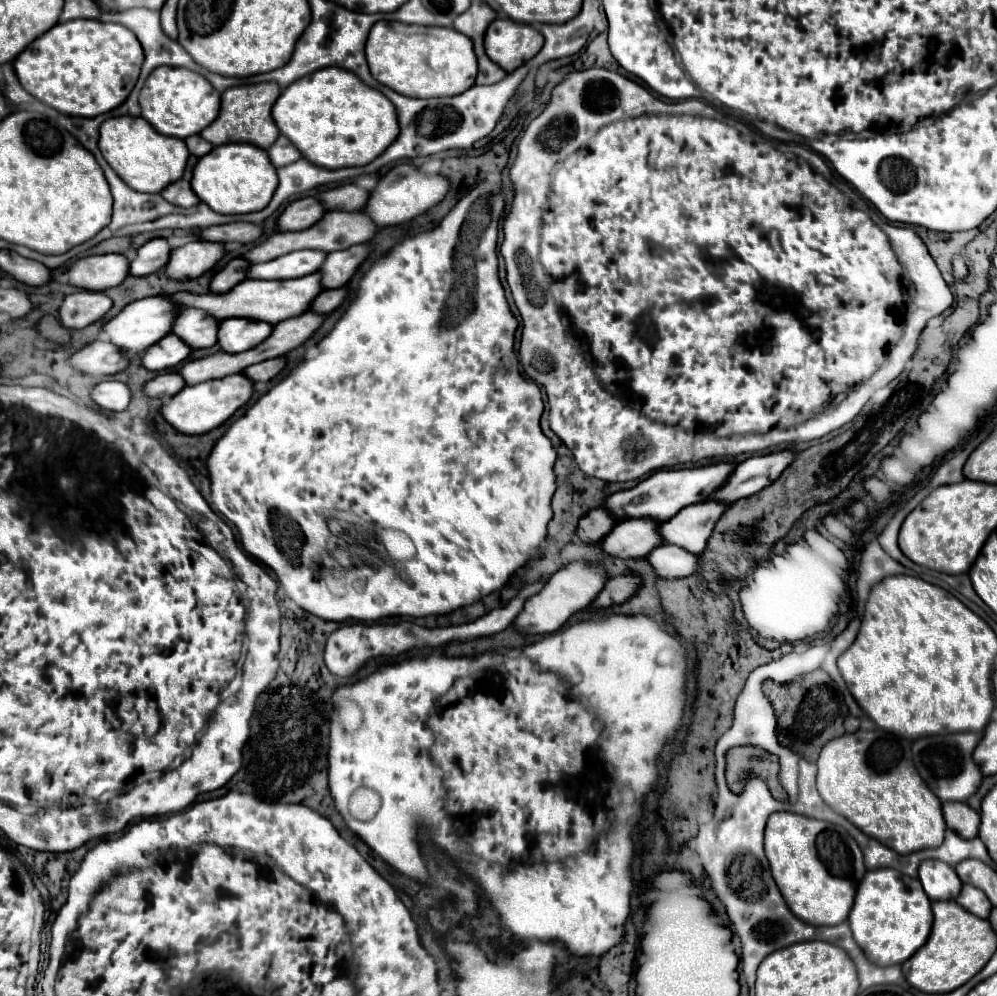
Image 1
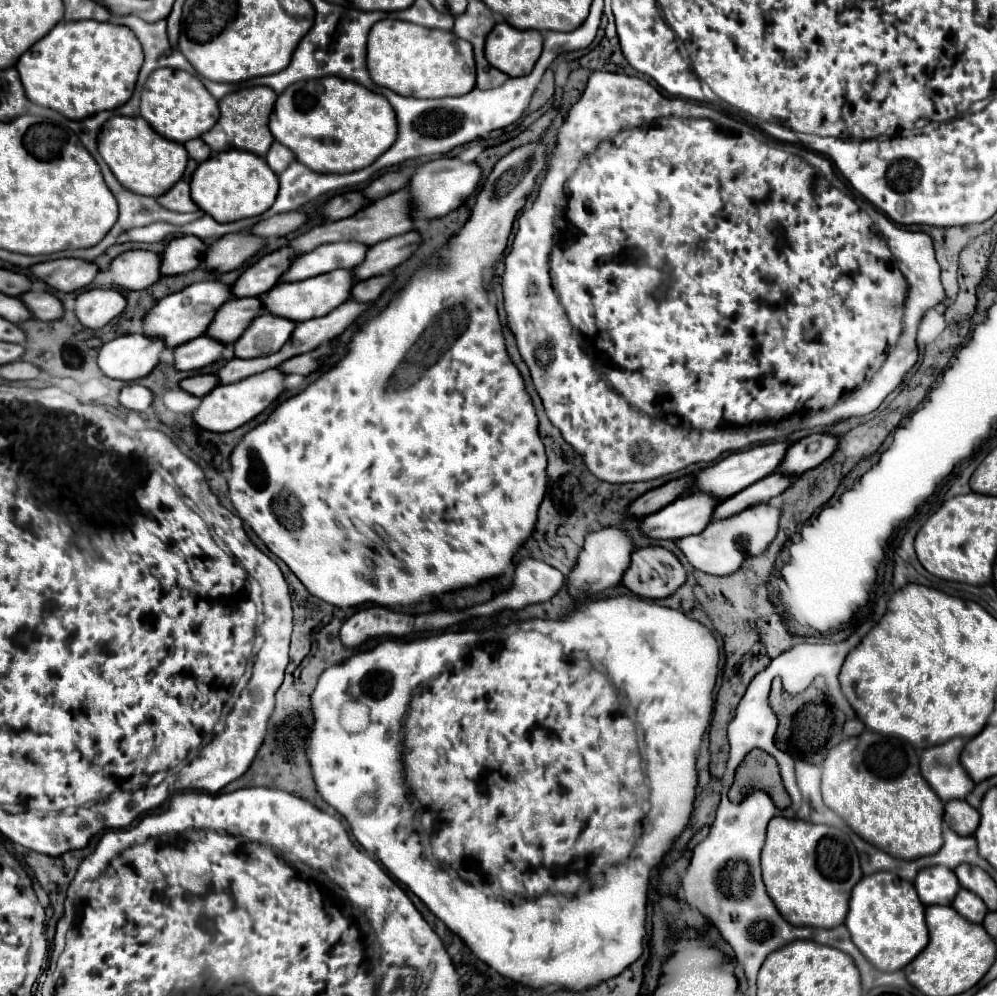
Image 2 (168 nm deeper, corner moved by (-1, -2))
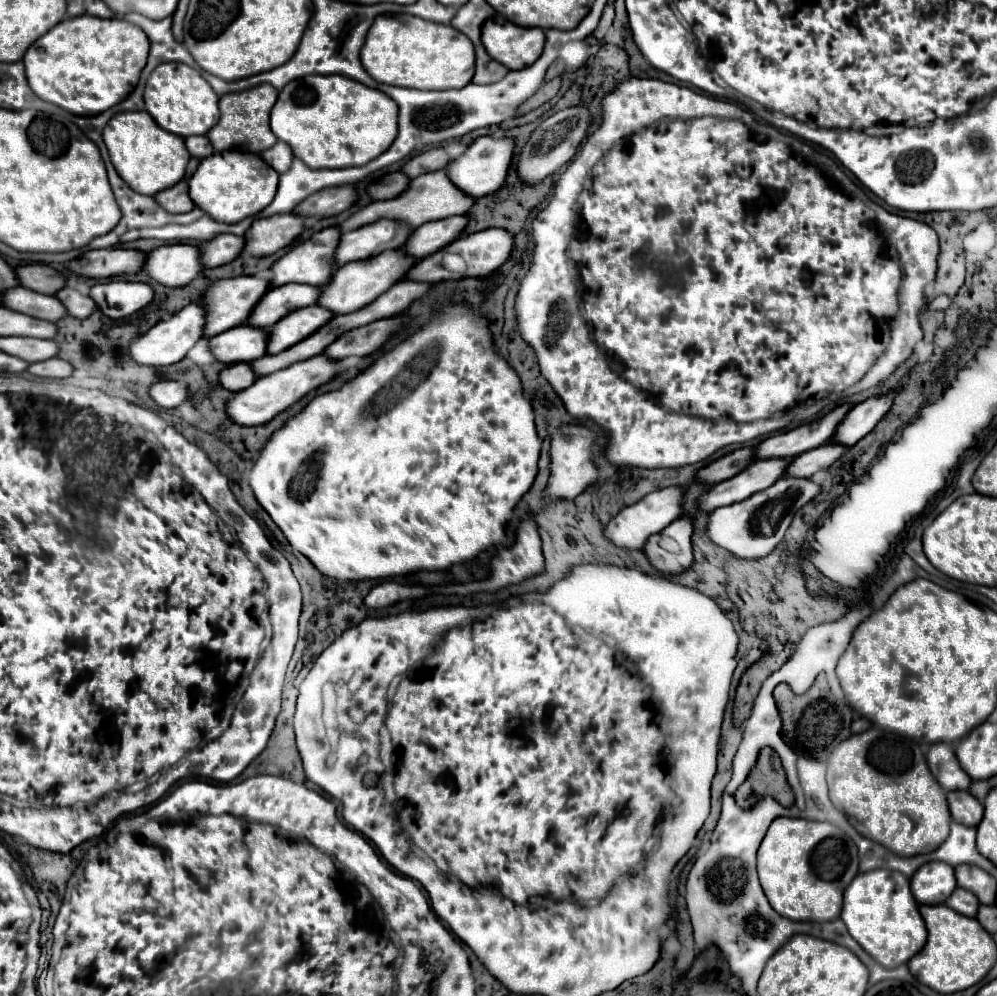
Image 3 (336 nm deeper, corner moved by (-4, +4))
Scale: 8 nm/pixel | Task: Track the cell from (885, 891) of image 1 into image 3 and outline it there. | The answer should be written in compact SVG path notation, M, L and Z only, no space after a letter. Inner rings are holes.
M870 870L858 874L844 892L840 918L850 936L882 966L896 968L906 964L926 944L926 926L918 912L918 904L910 894L908 878L892 870Z

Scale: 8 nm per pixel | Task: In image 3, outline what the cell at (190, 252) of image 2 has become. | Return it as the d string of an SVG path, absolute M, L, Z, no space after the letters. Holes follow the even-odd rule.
M220 234L218 238L210 240L202 248L202 264L206 268L216 268L236 260L246 246L246 238L234 234Z

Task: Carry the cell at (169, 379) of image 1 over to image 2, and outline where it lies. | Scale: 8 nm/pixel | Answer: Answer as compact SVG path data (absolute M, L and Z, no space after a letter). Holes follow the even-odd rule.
M197 374L197 376L191 376L191 378L185 378L179 382L181 388L193 396L205 396L211 388L215 388L215 376L211 374Z

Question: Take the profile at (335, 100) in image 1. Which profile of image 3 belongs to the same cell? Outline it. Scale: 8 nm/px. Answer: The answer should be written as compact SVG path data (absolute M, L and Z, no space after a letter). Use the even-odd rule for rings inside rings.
M340 74L328 76L306 76L302 80L294 80L280 90L278 102L272 108L270 126L278 140L290 144L296 158L300 158L308 168L348 168L348 166L362 166L374 160L378 154L386 152L396 138L398 126L398 106L396 102L382 94L380 90L362 86L352 78Z

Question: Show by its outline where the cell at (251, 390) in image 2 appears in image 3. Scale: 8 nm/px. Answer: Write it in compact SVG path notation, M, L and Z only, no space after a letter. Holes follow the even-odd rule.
M320 354L314 356L310 360L304 362L296 362L290 368L284 368L280 372L274 372L270 376L260 376L250 388L238 392L230 402L228 402L228 416L242 424L242 426L260 426L270 422L274 416L278 416L280 412L284 412L286 408L290 408L292 404L296 404L298 400L302 400L308 392L316 390L322 384L328 384L332 378L336 378L342 372L342 368L338 366L338 360Z

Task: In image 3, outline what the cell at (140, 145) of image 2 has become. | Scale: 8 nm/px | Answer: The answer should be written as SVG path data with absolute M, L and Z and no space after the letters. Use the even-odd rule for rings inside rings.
M144 110L114 114L104 128L104 142L116 172L138 194L154 196L178 184L186 174L190 154L184 146L184 138L162 130Z

